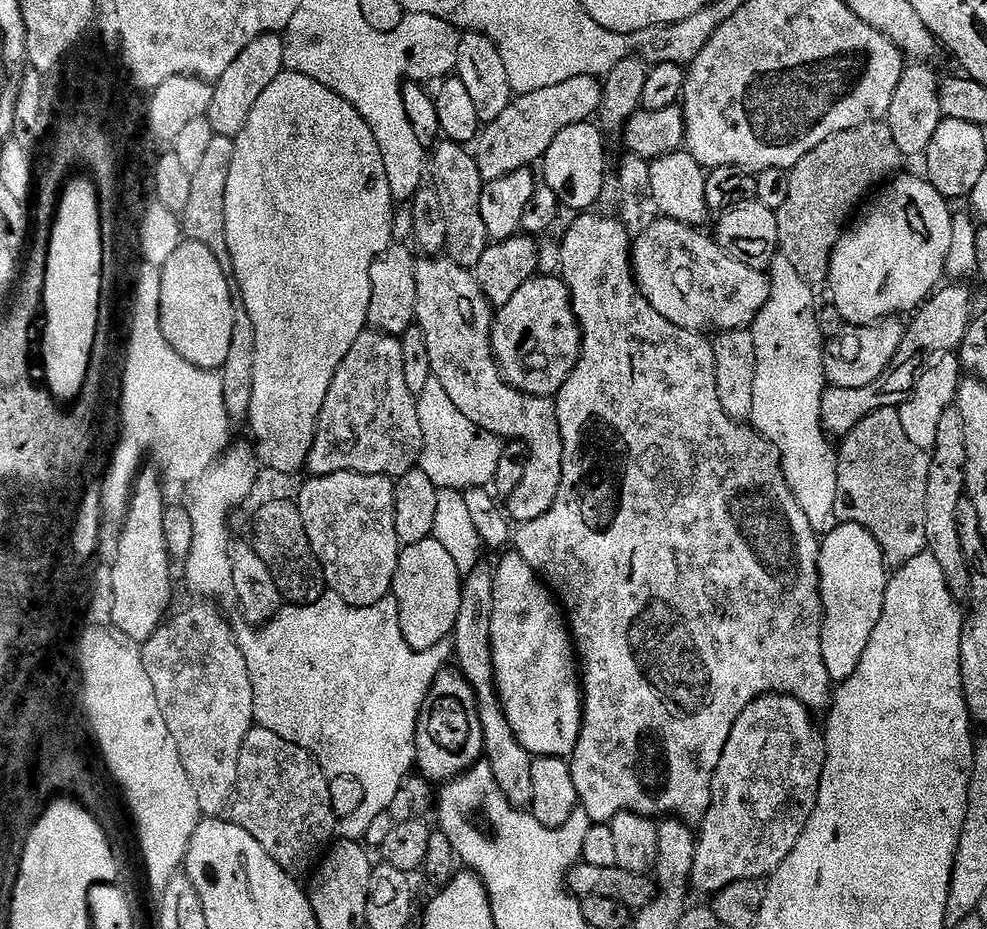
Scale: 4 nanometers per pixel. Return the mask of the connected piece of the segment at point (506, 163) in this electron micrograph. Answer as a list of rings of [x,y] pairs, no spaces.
[[[579,76],[569,78],[567,82],[558,82],[558,86],[546,86],[546,90],[534,90],[525,96],[517,95],[498,118],[491,121],[481,131],[474,144],[474,155],[478,162],[478,170],[485,182],[504,178],[506,174],[517,172],[520,168],[531,169],[532,163],[543,161],[546,150],[550,150],[550,142],[566,130],[566,126],[574,126],[591,121],[600,108],[602,84],[595,76]]]

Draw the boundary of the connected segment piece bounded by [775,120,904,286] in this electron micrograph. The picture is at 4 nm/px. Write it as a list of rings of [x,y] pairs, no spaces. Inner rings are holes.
[[[883,120],[864,123],[854,130],[840,131],[831,135],[809,154],[804,155],[790,170],[789,197],[786,198],[785,205],[775,211],[778,218],[780,252],[809,284],[819,286],[820,283],[823,285],[827,281],[832,255],[849,223],[848,218],[870,188],[882,181],[885,183],[900,170],[898,168],[903,160],[893,131],[890,130],[887,121]]]

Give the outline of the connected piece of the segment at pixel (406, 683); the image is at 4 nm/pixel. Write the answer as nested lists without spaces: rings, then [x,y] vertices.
[[[325,594],[320,600],[311,604],[288,604],[281,607],[280,612],[273,620],[259,625],[259,627],[243,627],[237,627],[234,635],[242,650],[242,658],[246,658],[246,670],[250,670],[250,686],[254,688],[254,706],[256,707],[255,723],[266,730],[274,730],[274,734],[278,734],[278,738],[286,738],[286,742],[294,742],[311,752],[313,758],[320,763],[322,770],[327,772],[329,777],[350,774],[350,778],[358,778],[358,782],[362,782],[364,787],[362,806],[358,806],[358,810],[354,810],[354,814],[343,817],[342,820],[343,831],[344,828],[348,831],[345,832],[347,839],[359,841],[363,837],[364,831],[370,826],[370,822],[374,822],[374,818],[378,818],[378,814],[388,810],[390,802],[394,802],[394,794],[398,794],[398,790],[403,788],[405,780],[413,771],[416,764],[416,727],[420,717],[420,708],[436,680],[436,675],[445,671],[447,664],[444,663],[453,659],[454,649],[451,643],[445,642],[421,652],[412,648],[402,632],[398,602],[396,597],[391,594],[383,596],[381,600],[370,606],[361,608],[346,603],[335,594]]]

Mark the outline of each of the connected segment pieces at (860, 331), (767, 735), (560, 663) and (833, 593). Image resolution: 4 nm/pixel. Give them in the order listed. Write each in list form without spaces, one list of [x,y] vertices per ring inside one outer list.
[[[885,318],[875,324],[845,327],[833,343],[837,344],[833,348],[831,345],[824,354],[824,374],[827,383],[837,388],[870,386],[870,382],[874,382],[874,378],[881,376],[890,366],[894,354],[898,354],[905,327],[905,321],[900,318]]]
[[[769,692],[759,696],[750,706],[746,706],[744,713],[734,722],[730,730],[730,738],[726,742],[726,750],[722,750],[722,758],[718,762],[718,770],[712,779],[712,793],[710,794],[710,806],[704,815],[703,822],[698,826],[698,839],[694,850],[694,870],[692,871],[691,887],[700,892],[715,894],[722,891],[730,882],[739,880],[760,880],[778,870],[782,862],[786,862],[786,854],[798,846],[798,838],[802,838],[802,830],[806,830],[806,822],[810,822],[810,814],[814,814],[814,806],[818,802],[818,790],[822,782],[822,770],[826,762],[826,744],[821,725],[816,725],[813,713],[794,696],[789,696],[783,692]]]
[[[514,550],[503,553],[504,561],[495,565],[494,575],[494,622],[492,623],[492,657],[494,658],[494,670],[496,671],[496,690],[500,693],[500,701],[504,707],[506,718],[514,730],[514,734],[526,751],[533,756],[563,756],[571,757],[574,746],[578,746],[578,734],[582,730],[582,718],[584,717],[584,694],[582,691],[582,672],[578,667],[578,653],[572,639],[572,633],[568,627],[566,613],[558,603],[553,591],[547,584],[543,583],[531,566]]]
[[[840,522],[823,537],[820,545],[820,597],[824,607],[823,657],[834,682],[843,682],[858,670],[870,634],[882,618],[889,569],[878,542],[861,524]]]

